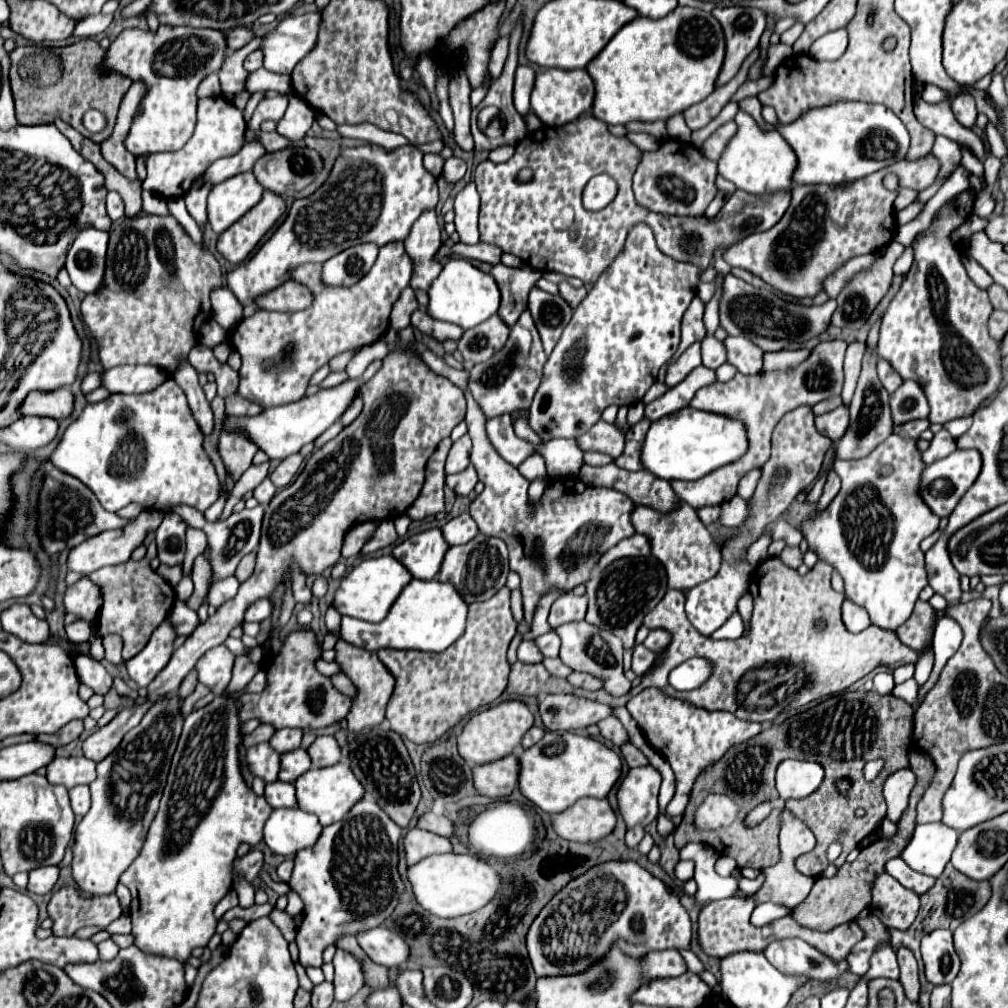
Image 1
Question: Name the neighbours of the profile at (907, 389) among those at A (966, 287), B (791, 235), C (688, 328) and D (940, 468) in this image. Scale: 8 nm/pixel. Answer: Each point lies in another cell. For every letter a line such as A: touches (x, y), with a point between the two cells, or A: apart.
A: touches (923, 393)
B: apart
C: apart
D: apart

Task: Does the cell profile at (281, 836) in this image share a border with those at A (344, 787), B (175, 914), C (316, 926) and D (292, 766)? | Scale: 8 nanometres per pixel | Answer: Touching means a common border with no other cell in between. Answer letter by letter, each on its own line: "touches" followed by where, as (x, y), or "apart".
A: touches (311, 813)
B: touches (264, 824)
C: touches (312, 845)
D: apart

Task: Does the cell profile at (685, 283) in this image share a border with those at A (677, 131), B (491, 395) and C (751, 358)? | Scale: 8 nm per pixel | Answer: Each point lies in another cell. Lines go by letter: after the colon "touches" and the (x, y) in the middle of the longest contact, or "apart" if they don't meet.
A: apart
B: touches (540, 382)
C: apart

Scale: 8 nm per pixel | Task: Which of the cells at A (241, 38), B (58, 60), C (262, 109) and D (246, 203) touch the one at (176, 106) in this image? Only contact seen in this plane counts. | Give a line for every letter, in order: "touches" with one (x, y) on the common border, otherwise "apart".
A: touches (226, 42)
B: touches (114, 69)
C: apart
D: apart

